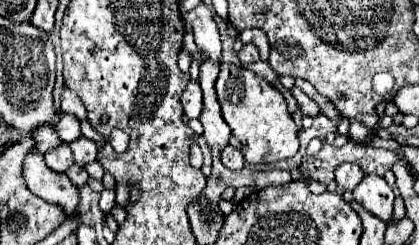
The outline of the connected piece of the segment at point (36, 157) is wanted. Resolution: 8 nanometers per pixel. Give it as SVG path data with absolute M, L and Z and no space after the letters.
M33 148L23 162L23 178L27 188L35 196L51 204L61 204L67 214L73 214L79 210L77 186L71 184L71 180L65 174L57 174L49 170L45 166L43 154L37 148Z

